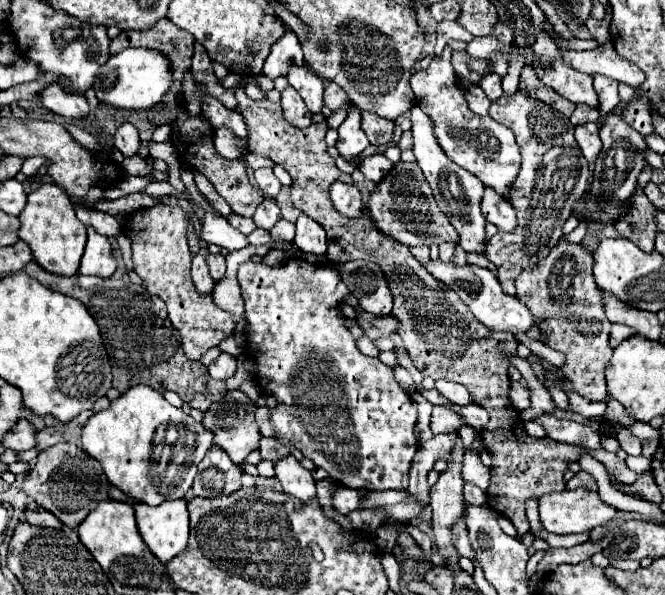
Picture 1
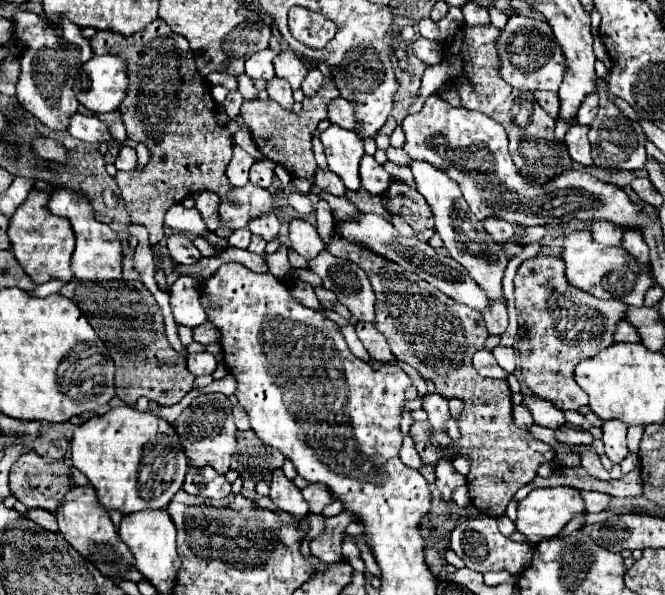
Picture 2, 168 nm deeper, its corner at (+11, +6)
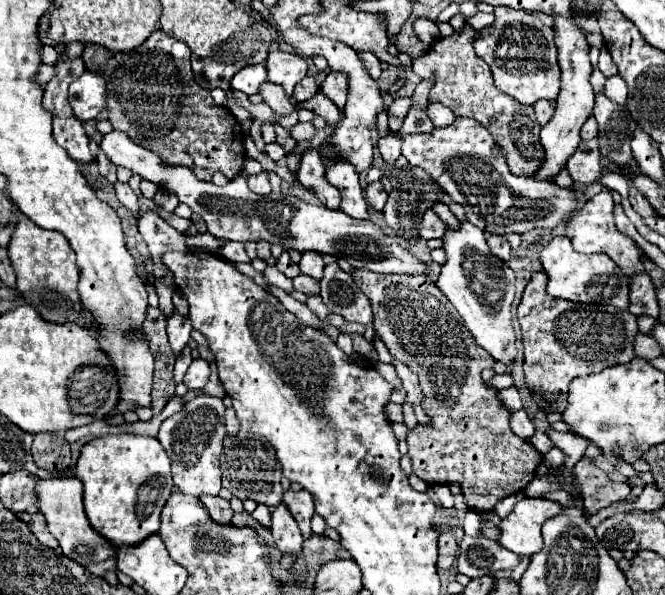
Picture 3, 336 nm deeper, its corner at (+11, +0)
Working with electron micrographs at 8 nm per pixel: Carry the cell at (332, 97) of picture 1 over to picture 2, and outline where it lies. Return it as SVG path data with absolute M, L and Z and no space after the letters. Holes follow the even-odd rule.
M312 68L302 84L302 92L304 92L304 96L314 96L320 88L322 88L322 74L318 68Z

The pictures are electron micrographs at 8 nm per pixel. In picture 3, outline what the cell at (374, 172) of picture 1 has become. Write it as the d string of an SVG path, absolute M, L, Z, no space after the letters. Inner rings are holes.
M372 182L368 184L366 188L366 198L368 198L368 204L374 208L374 210L382 210L384 204L386 204L386 198L388 198L388 192L386 188L382 186L382 182Z

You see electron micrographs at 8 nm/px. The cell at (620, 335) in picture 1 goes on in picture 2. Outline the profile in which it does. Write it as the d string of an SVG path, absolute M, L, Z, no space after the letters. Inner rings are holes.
M620 320L620 322L618 322L614 338L616 338L616 342L640 342L638 332L636 332L626 320Z

